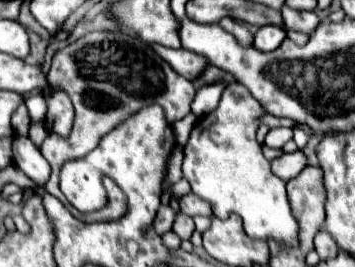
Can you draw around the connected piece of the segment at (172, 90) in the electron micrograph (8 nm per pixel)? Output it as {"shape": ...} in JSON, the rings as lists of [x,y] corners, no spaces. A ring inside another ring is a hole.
{"shape":[[[125,30],[89,32],[75,44],[69,44],[67,48],[59,50],[53,58],[47,80],[53,88],[69,94],[75,108],[75,120],[67,138],[49,134],[41,144],[41,154],[51,164],[51,176],[45,182],[45,190],[57,196],[75,218],[85,223],[121,218],[125,214],[125,198],[121,196],[121,190],[117,188],[117,184],[109,180],[107,176],[103,178],[103,182],[105,182],[105,190],[109,192],[109,204],[103,210],[82,213],[69,205],[63,192],[59,192],[61,164],[65,164],[67,160],[87,156],[93,148],[97,148],[101,136],[111,132],[111,128],[123,122],[125,116],[135,114],[143,106],[149,106],[149,104],[163,106],[169,124],[181,120],[183,116],[191,112],[191,102],[195,96],[193,84],[189,84],[189,80],[179,76],[149,44],[145,44],[137,36],[131,36]]]}

